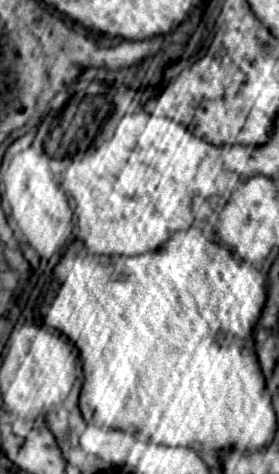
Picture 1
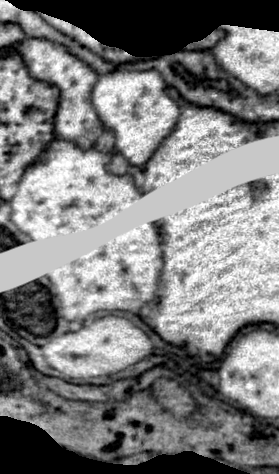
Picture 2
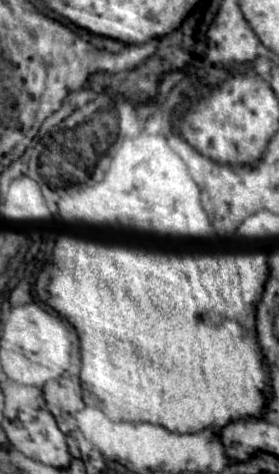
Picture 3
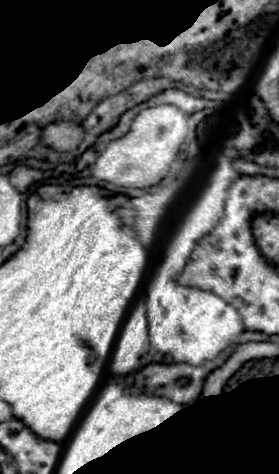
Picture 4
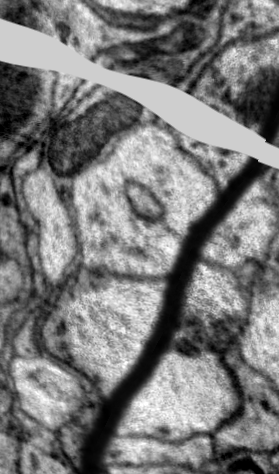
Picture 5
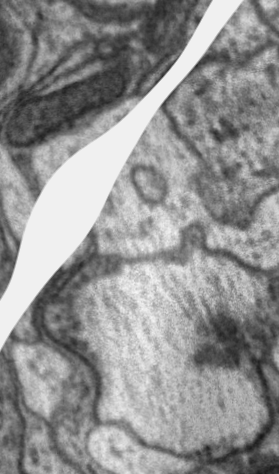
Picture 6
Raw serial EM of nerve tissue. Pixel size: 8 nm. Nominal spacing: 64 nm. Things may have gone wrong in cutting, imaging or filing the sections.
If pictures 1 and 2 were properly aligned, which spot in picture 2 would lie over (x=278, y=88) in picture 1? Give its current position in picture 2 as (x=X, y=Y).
(x=8, y=70)

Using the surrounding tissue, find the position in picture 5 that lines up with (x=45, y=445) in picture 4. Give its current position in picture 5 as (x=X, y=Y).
(x=245, y=423)

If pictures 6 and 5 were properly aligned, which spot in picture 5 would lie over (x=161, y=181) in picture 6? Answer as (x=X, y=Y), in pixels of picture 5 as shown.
(x=161, y=201)

